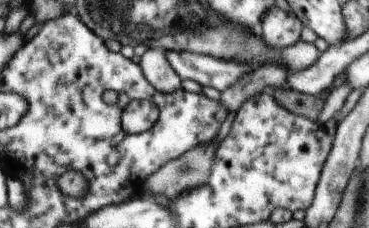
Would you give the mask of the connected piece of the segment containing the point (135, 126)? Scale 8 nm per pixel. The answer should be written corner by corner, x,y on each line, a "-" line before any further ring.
134,100
124,111
123,125
129,135
141,134
155,126
160,117
159,105
150,100

